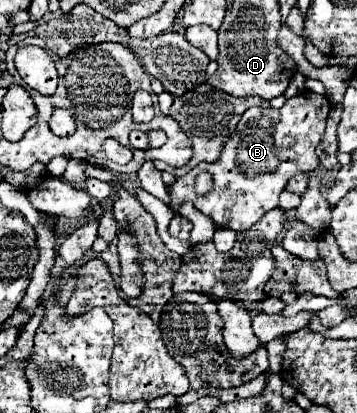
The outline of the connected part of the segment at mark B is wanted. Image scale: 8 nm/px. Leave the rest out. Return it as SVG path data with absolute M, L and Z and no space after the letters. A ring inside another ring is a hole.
M305 91L289 101L281 109L273 107L251 107L241 117L233 137L229 137L223 155L217 163L201 163L187 175L179 177L171 187L171 209L185 201L193 201L199 211L209 215L217 227L247 231L255 225L267 211L277 207L279 195L285 189L287 181L297 173L311 173L319 167L319 157L315 155L315 147L319 145L325 119L331 111L329 99L311 91ZM201 171L209 171L215 177L215 187L207 195L195 193L195 179Z

